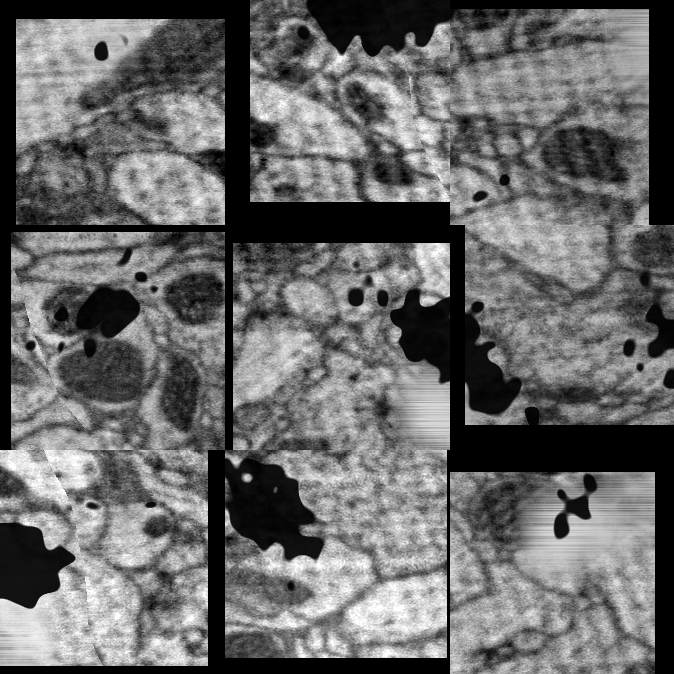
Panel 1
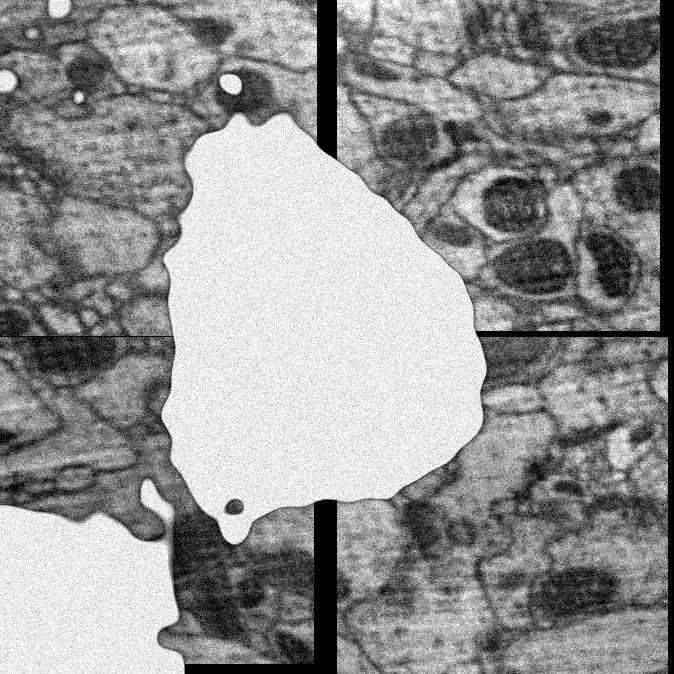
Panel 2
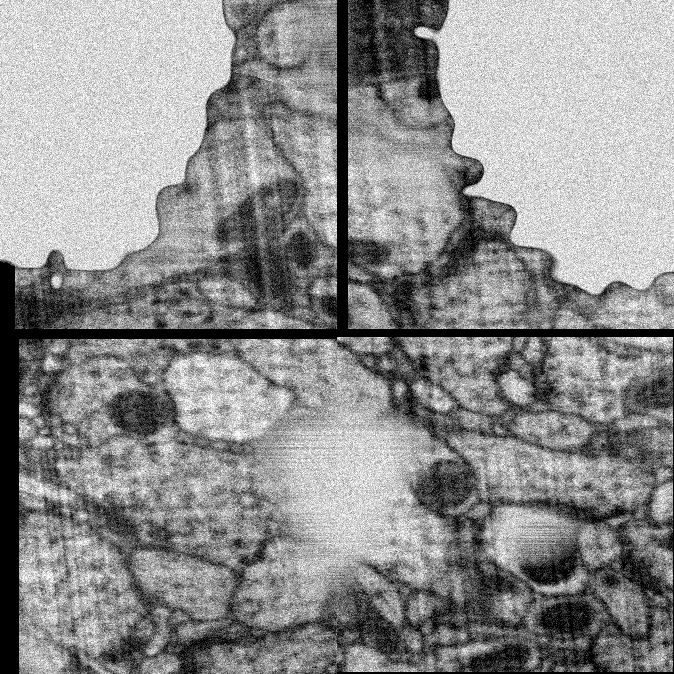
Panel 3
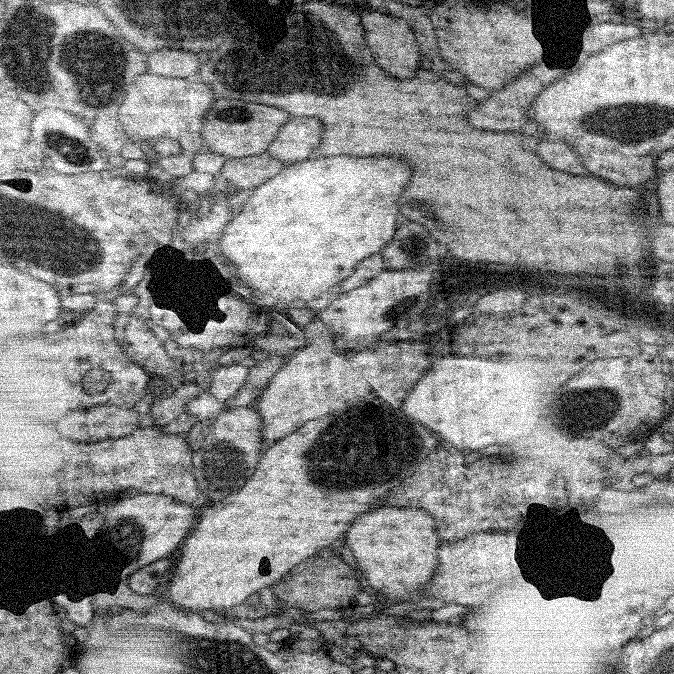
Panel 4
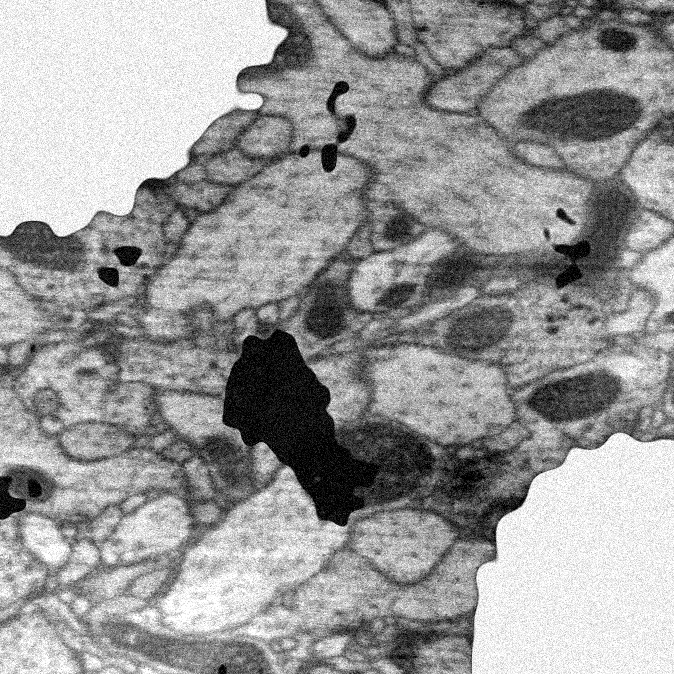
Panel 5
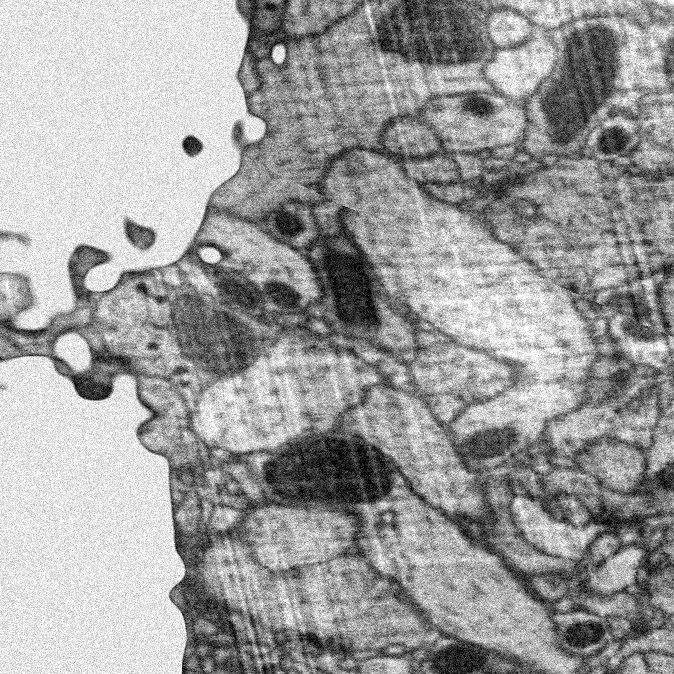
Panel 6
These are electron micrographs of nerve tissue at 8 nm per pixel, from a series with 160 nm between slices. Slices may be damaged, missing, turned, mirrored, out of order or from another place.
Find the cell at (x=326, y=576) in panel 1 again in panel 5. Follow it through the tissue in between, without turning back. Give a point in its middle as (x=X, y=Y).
(x=345, y=597)

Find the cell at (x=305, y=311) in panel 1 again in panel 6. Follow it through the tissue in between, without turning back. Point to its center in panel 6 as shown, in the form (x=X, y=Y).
(x=507, y=29)

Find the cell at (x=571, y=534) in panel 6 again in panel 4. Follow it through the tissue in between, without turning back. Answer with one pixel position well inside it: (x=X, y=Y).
(x=140, y=528)

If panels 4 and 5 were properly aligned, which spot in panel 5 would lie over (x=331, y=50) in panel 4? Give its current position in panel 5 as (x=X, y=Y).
(x=317, y=41)

